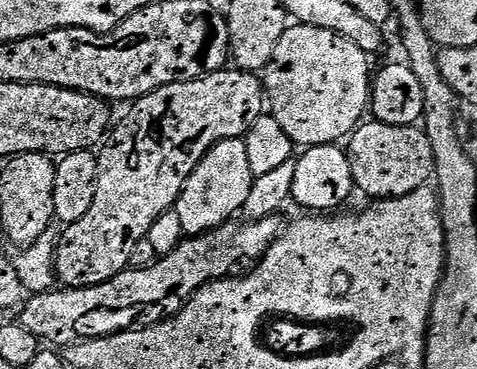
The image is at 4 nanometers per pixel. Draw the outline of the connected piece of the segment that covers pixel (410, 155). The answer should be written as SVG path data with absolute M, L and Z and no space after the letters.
M375 119L369 122L369 125L361 124L353 132L346 145L355 188L372 197L368 199L405 197L415 189L425 188L433 180L434 166L432 148L423 128L387 125Z

